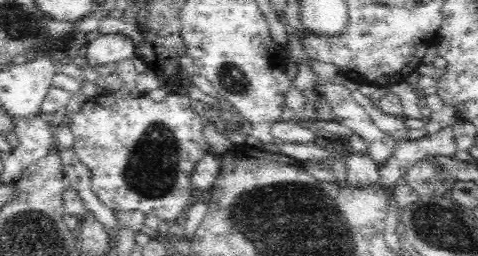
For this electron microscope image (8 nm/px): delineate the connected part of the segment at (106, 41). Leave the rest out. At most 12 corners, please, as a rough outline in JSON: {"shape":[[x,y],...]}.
{"shape":[[122,32],[101,34],[83,55],[96,63],[136,57],[136,45]]}

